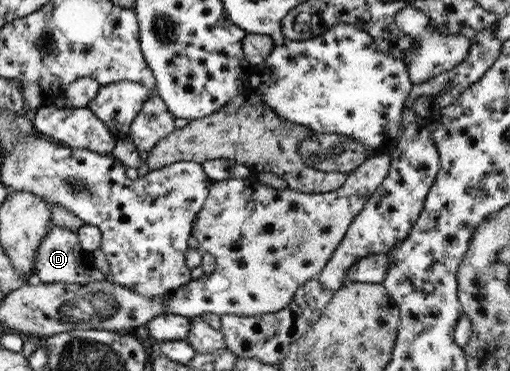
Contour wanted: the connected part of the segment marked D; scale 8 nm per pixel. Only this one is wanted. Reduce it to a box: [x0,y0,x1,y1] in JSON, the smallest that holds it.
[35,224,109,284]

